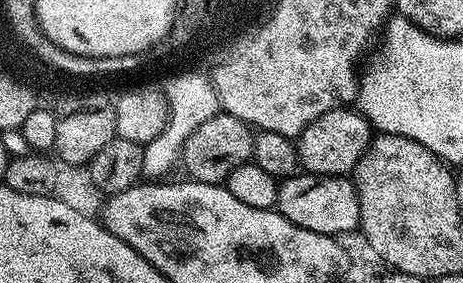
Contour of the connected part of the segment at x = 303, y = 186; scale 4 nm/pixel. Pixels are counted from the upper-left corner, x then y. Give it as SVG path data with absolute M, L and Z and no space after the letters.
M299 172L279 185L276 209L292 225L308 228L308 232L343 236L360 226L360 200L353 181L346 176Z

